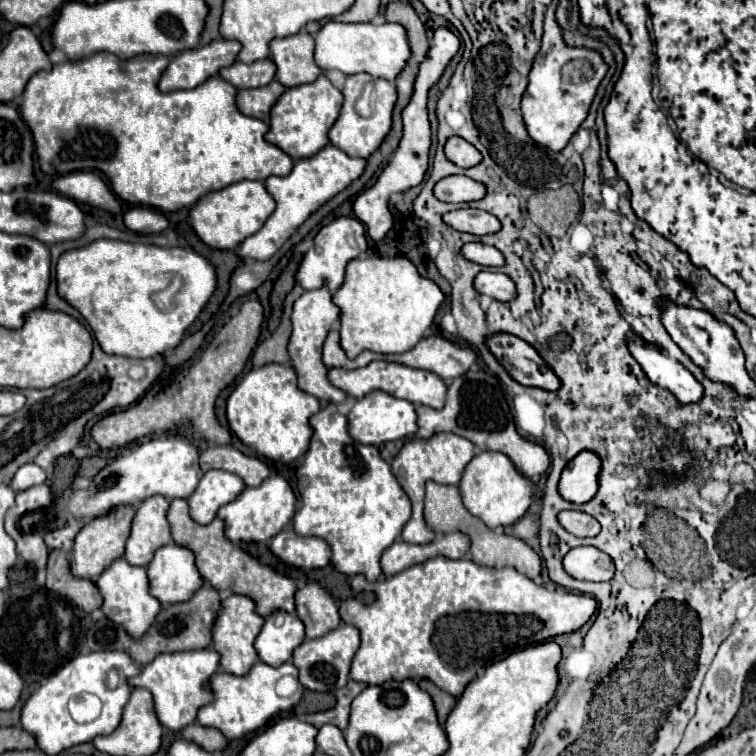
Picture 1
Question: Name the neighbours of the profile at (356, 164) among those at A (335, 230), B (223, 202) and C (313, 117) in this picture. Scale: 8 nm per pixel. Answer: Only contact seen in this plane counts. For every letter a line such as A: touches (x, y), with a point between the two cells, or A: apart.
A: apart
B: touches (267, 217)
C: touches (314, 154)

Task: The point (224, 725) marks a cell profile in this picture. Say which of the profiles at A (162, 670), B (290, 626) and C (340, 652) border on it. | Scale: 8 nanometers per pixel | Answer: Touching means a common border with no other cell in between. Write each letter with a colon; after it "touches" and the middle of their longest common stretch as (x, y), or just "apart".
A: touches (211, 692)
B: touches (273, 666)
C: touches (296, 668)

